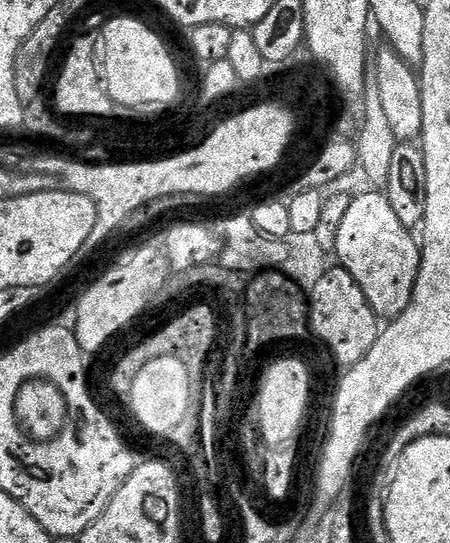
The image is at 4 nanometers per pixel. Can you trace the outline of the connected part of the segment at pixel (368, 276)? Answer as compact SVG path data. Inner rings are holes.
M383 191L363 192L352 196L350 210L346 210L346 218L338 226L334 256L340 259L339 267L345 268L350 278L362 286L362 294L366 294L366 302L370 302L377 316L395 318L412 297L420 265L420 245L417 237L398 222Z

